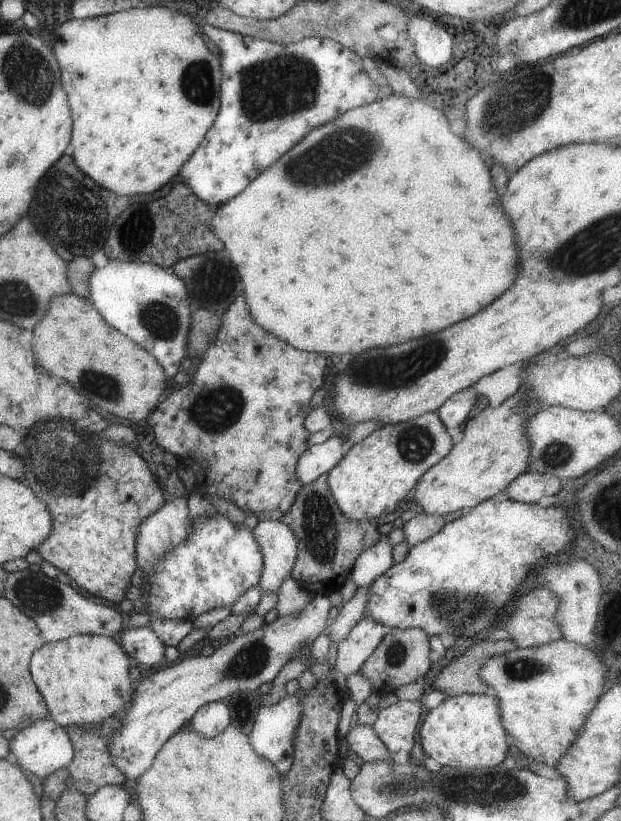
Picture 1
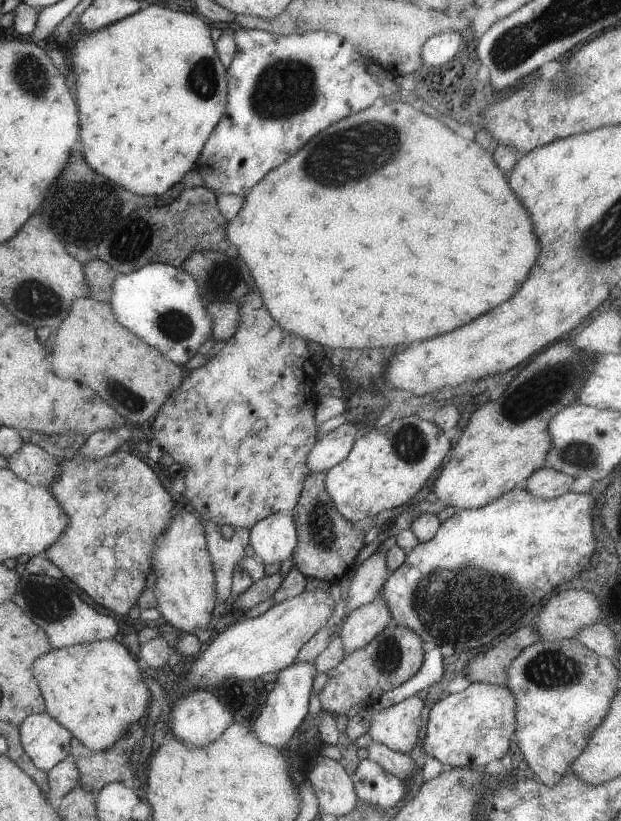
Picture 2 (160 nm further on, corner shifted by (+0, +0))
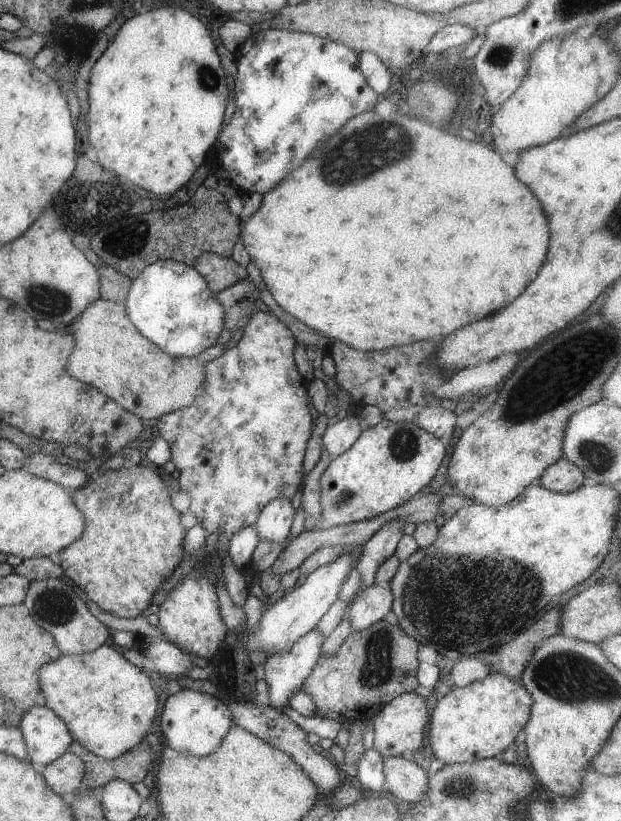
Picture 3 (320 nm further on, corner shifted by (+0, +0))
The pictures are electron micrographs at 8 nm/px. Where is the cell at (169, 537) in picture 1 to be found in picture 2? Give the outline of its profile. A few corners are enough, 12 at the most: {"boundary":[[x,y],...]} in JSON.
{"boundary":[[173,514],[151,553],[160,620],[201,643],[216,603],[201,521]]}

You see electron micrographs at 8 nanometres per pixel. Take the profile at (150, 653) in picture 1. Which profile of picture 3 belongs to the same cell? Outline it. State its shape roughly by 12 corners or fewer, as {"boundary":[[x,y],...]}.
{"boundary":[[161,640],[141,653],[155,675],[185,676],[189,657],[174,644]]}

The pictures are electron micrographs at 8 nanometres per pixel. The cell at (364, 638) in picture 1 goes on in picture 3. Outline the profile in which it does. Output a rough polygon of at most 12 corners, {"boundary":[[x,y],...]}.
{"boundary":[[389,586],[360,589],[346,613],[351,633],[383,619]]}

